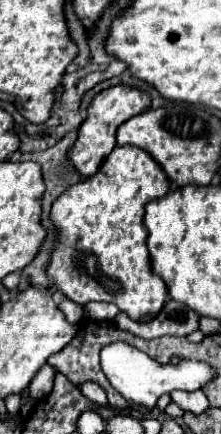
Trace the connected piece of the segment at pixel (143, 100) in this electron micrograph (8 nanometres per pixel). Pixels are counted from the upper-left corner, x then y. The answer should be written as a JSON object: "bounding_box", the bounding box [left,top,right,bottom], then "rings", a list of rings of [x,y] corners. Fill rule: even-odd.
{"bounding_box":[67,85,149,177],"rings":[[[117,85],[117,87],[109,87],[103,89],[101,93],[97,93],[91,101],[91,105],[87,107],[87,119],[81,123],[79,127],[79,135],[77,141],[73,143],[73,147],[67,153],[67,159],[73,163],[73,167],[83,175],[83,177],[91,177],[95,175],[95,171],[101,167],[103,159],[113,151],[115,147],[115,131],[117,127],[135,117],[137,113],[141,113],[145,107],[149,107],[149,95],[125,87],[125,85]]]}

